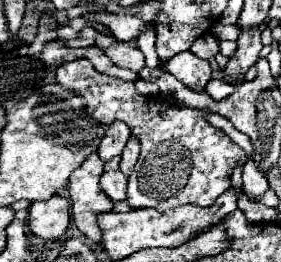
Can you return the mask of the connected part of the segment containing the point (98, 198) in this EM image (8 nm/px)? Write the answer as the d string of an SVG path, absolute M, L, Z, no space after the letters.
M98 151L92 153L78 169L68 177L68 193L72 199L72 217L76 227L94 243L100 243L100 227L96 223L96 213L112 211L112 199L100 189L98 179L104 171L104 161L100 161Z

